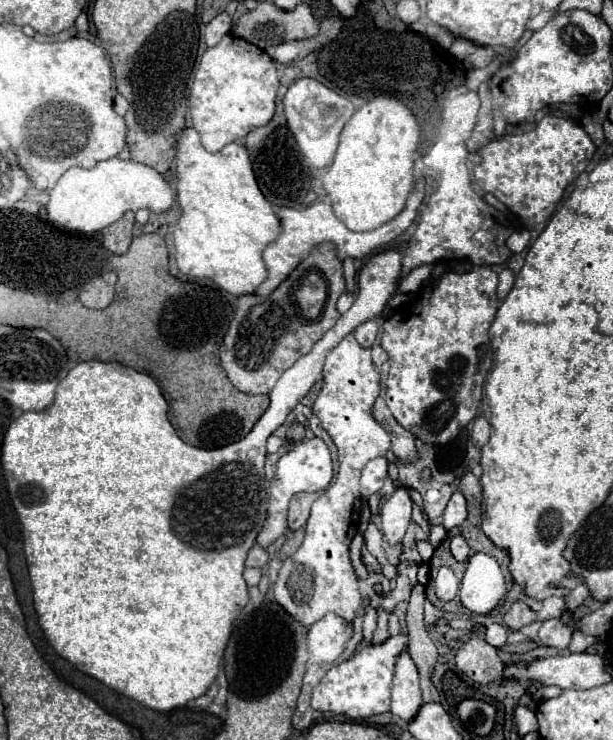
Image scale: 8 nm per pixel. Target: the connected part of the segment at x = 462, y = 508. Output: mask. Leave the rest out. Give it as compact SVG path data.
M455 491L445 507L445 513L443 513L443 527L445 529L453 529L457 525L461 525L467 517L467 503L465 503L465 497Z

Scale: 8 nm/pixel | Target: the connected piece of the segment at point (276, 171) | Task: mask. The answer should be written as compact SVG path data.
M283 77L283 83L281 83L281 89L279 89L279 97L277 97L277 111L275 111L275 117L263 125L263 127L257 127L253 129L249 135L247 135L247 151L251 155L251 163L253 163L253 171L255 171L255 177L257 177L257 183L263 191L263 195L273 203L273 205L285 205L285 207L299 207L305 199L305 195L309 193L311 189L311 173L309 173L309 167L303 163L301 159L301 153L297 151L297 143L295 143L295 137L293 133L289 131L287 127L287 119L283 115L283 107L281 107L281 99L283 99L283 93L285 89L289 87L293 79L291 77Z

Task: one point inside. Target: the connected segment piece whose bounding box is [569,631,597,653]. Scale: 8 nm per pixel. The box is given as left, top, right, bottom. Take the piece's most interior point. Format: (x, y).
(579, 642)

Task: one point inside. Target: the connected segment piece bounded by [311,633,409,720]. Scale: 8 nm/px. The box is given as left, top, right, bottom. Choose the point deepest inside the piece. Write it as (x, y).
(358, 688)

